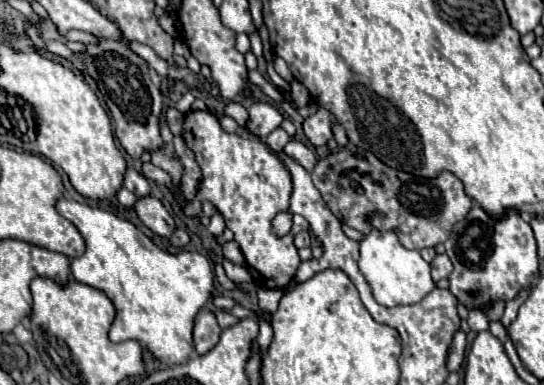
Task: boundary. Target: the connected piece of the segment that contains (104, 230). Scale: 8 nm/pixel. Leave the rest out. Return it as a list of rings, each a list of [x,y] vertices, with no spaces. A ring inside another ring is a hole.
[[[60,198],[56,210],[78,228],[86,242],[86,252],[70,262],[72,278],[80,284],[102,290],[116,308],[110,340],[140,340],[142,346],[150,348],[166,366],[186,362],[188,354],[194,350],[194,318],[212,298],[214,274],[210,260],[198,252],[170,254],[160,250],[132,222],[76,200]]]

